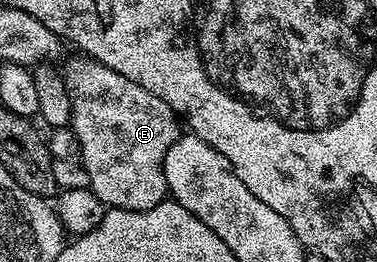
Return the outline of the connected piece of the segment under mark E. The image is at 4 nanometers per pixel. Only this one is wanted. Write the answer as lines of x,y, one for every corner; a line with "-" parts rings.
89,57
76,58
80,59
70,60
68,68
63,68
62,74
64,84
67,85
68,92
70,93
70,105
72,106
70,131
76,134
76,143
80,146
80,159
84,162
85,173
88,174
88,180
86,180
87,186
100,198
105,208
118,211
145,211
146,209
154,209
154,205
165,202
169,198
168,182
166,181
166,173
164,172
164,158
170,149
170,145
174,145
182,134
181,120
172,107
166,105
166,101
162,101
162,97
154,97
154,93
150,93
146,89
142,89
142,85
130,81
130,77
122,77
122,73
114,73
114,69
102,65
97,59

